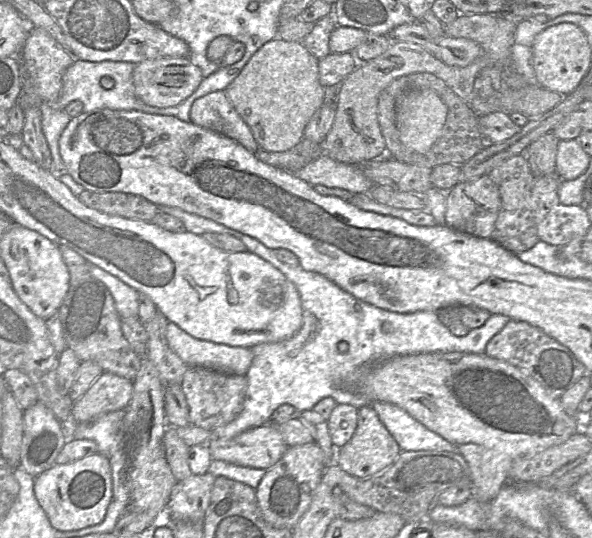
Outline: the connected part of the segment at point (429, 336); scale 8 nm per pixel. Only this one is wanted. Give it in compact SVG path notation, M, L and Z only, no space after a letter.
M157 207L159 212L179 219L188 232L197 235L209 232L229 234L241 240L247 251L272 264L295 285L302 303L303 323L296 334L279 342L259 344L251 348L253 359L246 373L247 394L243 409L232 422L214 429L211 439L227 440L251 428L267 424L275 410L283 404L290 404L298 412L302 412L313 410L321 399L331 397L337 404L348 404L357 409L370 405L402 451L437 450L459 453L456 446L426 428L402 408L391 403L372 402L364 397L356 390L356 383L365 370L396 356L433 352L483 354L488 342L511 320L508 316L493 314L481 327L458 337L441 323L437 312L396 313L377 308L356 299L319 273L280 261L272 249L251 236L177 207Z

